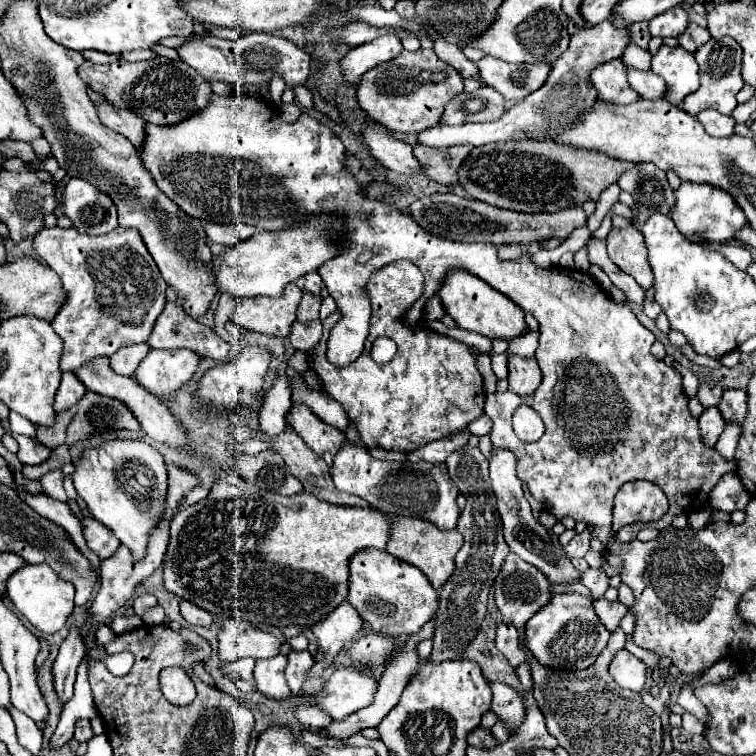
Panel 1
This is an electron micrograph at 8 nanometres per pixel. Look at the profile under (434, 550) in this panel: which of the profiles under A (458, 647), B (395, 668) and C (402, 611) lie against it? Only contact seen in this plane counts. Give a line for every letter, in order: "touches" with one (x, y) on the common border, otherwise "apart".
A: touches (455, 555)
B: apart
C: touches (413, 566)

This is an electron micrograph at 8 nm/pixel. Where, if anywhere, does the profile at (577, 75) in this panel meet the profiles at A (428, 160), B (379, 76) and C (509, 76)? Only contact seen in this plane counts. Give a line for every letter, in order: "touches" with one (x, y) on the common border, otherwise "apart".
A: touches (446, 146)
B: touches (428, 128)
C: touches (538, 88)

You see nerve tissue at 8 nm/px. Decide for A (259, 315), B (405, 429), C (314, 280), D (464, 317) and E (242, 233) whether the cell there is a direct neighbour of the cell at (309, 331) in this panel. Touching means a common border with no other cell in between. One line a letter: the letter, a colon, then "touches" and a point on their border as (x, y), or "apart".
A: touches (290, 327)
B: touches (320, 338)
C: apart
D: apart
E: apart

